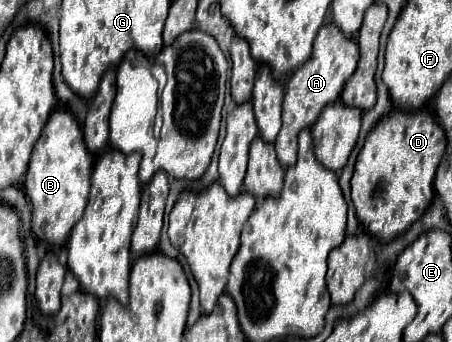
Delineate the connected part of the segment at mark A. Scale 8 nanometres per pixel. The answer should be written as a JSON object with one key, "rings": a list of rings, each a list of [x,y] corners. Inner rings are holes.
{"rings":[[[332,23],[322,25],[314,41],[312,59],[306,61],[302,67],[298,67],[286,83],[286,95],[282,105],[282,129],[276,137],[276,155],[282,167],[292,167],[296,163],[298,133],[306,127],[312,127],[322,109],[340,99],[340,89],[344,87],[344,81],[354,73],[356,61],[358,61],[356,41],[344,37],[340,29]]]}

